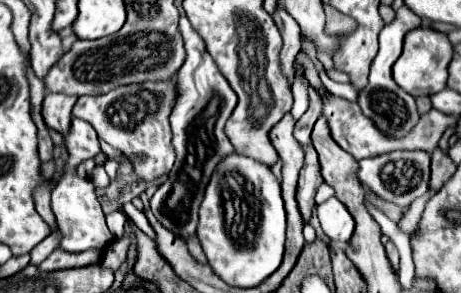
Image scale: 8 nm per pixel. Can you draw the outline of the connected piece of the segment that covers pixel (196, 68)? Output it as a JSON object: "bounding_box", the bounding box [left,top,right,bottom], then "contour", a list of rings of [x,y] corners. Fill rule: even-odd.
{"bounding_box":[151,16,237,238],"contour":[[[180,16],[179,30],[185,40],[187,58],[177,72],[177,100],[171,112],[173,146],[177,152],[177,160],[171,176],[151,196],[151,212],[167,230],[175,232],[181,238],[187,238],[195,234],[197,210],[203,200],[203,192],[211,178],[211,172],[221,162],[221,158],[233,152],[233,146],[225,136],[223,128],[233,108],[237,106],[237,94],[223,78],[215,60],[207,52],[203,38],[193,30],[185,16]]]}

